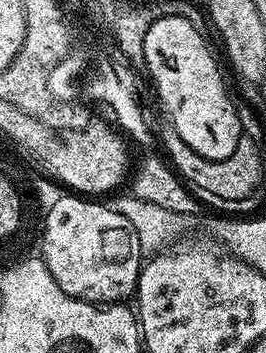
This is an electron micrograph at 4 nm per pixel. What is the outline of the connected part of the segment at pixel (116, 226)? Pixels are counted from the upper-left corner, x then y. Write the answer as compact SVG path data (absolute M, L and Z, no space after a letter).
M63 195L56 201L40 256L66 293L82 301L118 303L137 290L144 246L124 215L98 201L82 195Z

